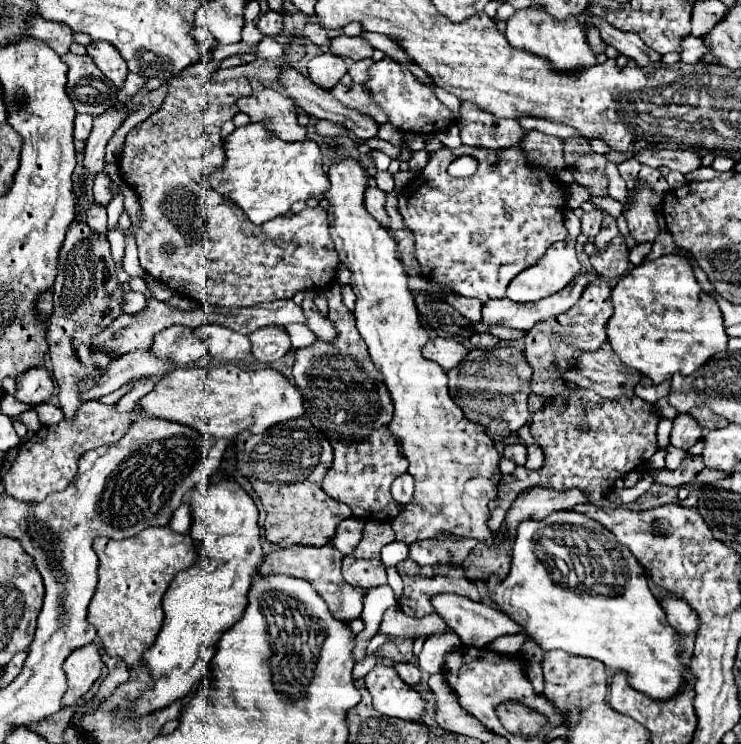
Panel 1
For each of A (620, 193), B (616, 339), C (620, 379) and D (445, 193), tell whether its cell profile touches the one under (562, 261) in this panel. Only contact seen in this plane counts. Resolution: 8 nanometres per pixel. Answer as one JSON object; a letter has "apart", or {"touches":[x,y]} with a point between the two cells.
{"A":"apart","B":"apart","C":"apart","D":{"touches":[545,252]}}

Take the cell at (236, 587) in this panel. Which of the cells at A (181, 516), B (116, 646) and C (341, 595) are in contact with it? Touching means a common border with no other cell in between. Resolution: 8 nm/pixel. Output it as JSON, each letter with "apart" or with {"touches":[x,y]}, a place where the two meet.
{"A":{"touches":[191,514]},"B":{"touches":[167,590]},"C":{"touches":[260,564]}}

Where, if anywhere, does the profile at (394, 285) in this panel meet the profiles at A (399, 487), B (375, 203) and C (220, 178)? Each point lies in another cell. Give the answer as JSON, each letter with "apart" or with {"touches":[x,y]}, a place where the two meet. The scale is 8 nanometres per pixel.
{"A":{"touches":[413,490]},"B":{"touches":[369,211]},"C":{"touches":[327,186]}}

